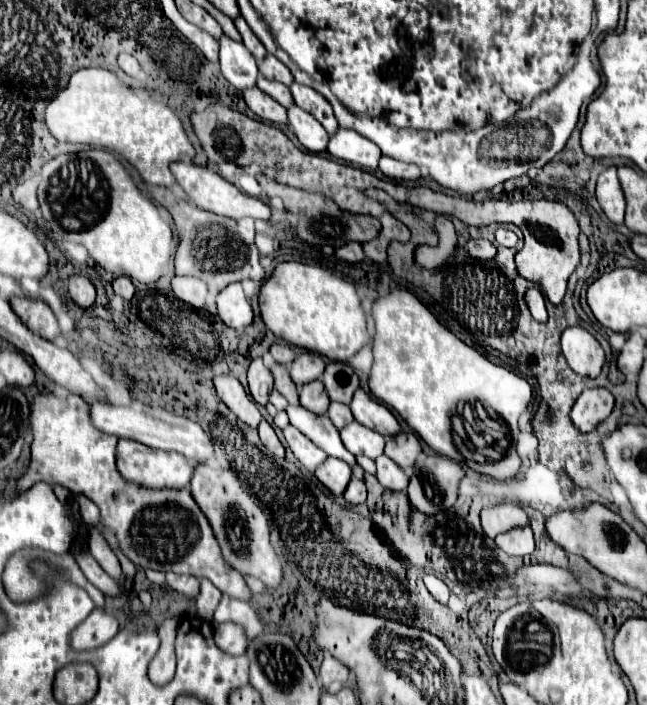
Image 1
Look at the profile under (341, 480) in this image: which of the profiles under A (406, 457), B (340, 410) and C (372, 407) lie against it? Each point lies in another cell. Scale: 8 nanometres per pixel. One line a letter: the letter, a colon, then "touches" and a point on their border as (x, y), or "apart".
A: apart
B: apart
C: apart

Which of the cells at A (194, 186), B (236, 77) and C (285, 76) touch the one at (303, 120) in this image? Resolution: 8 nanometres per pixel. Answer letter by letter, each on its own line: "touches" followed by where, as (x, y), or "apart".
A: apart
B: apart
C: apart

